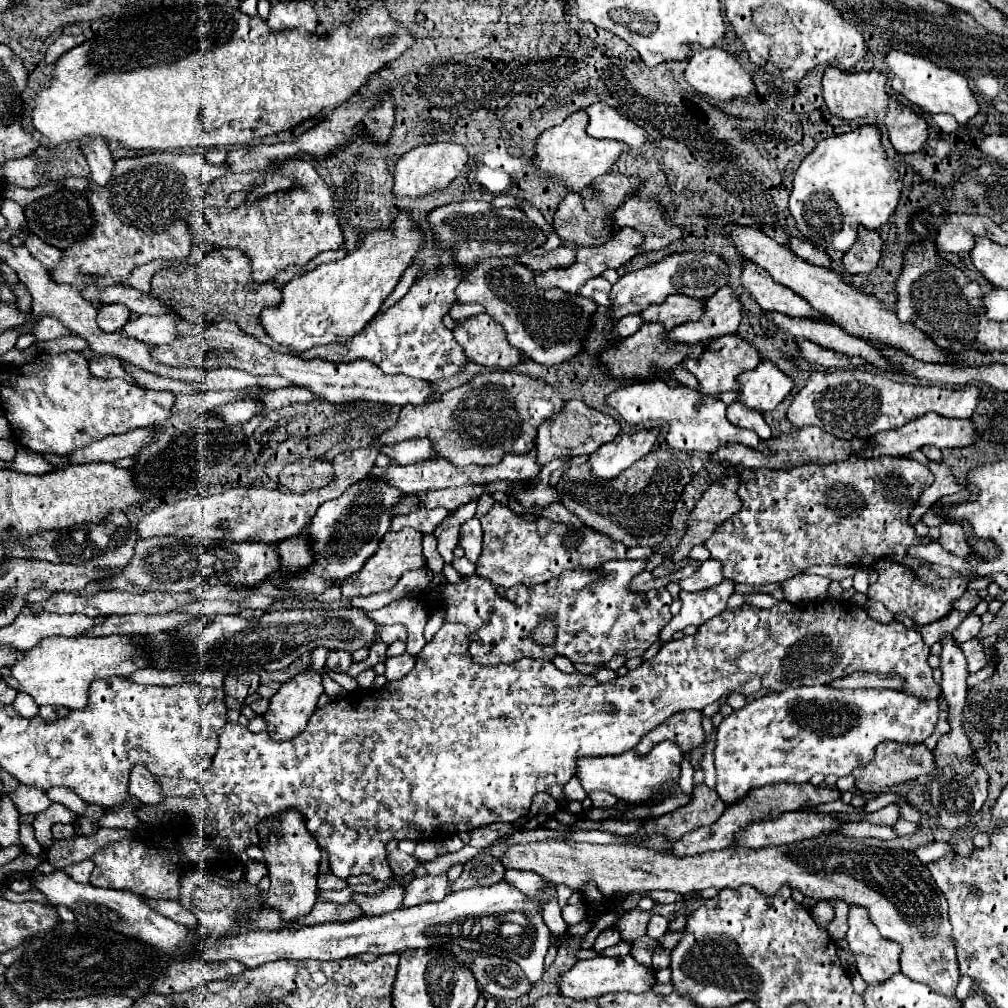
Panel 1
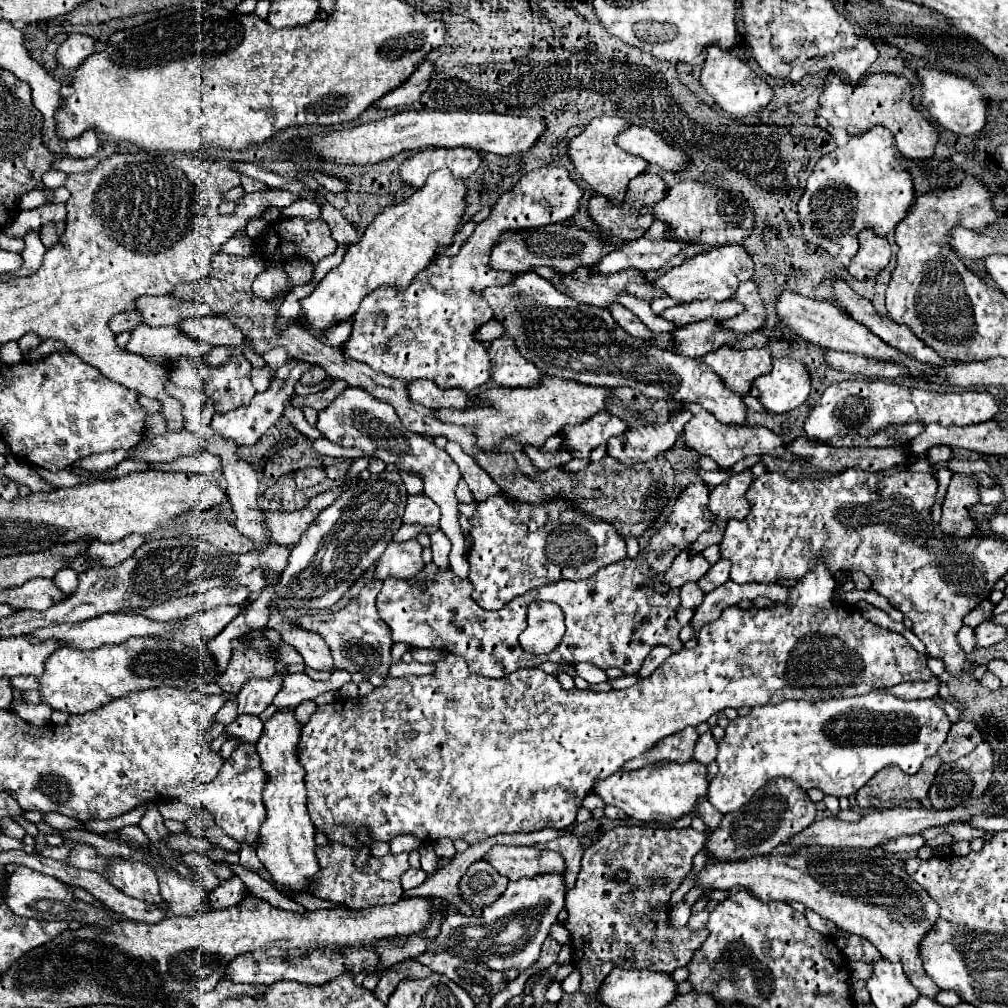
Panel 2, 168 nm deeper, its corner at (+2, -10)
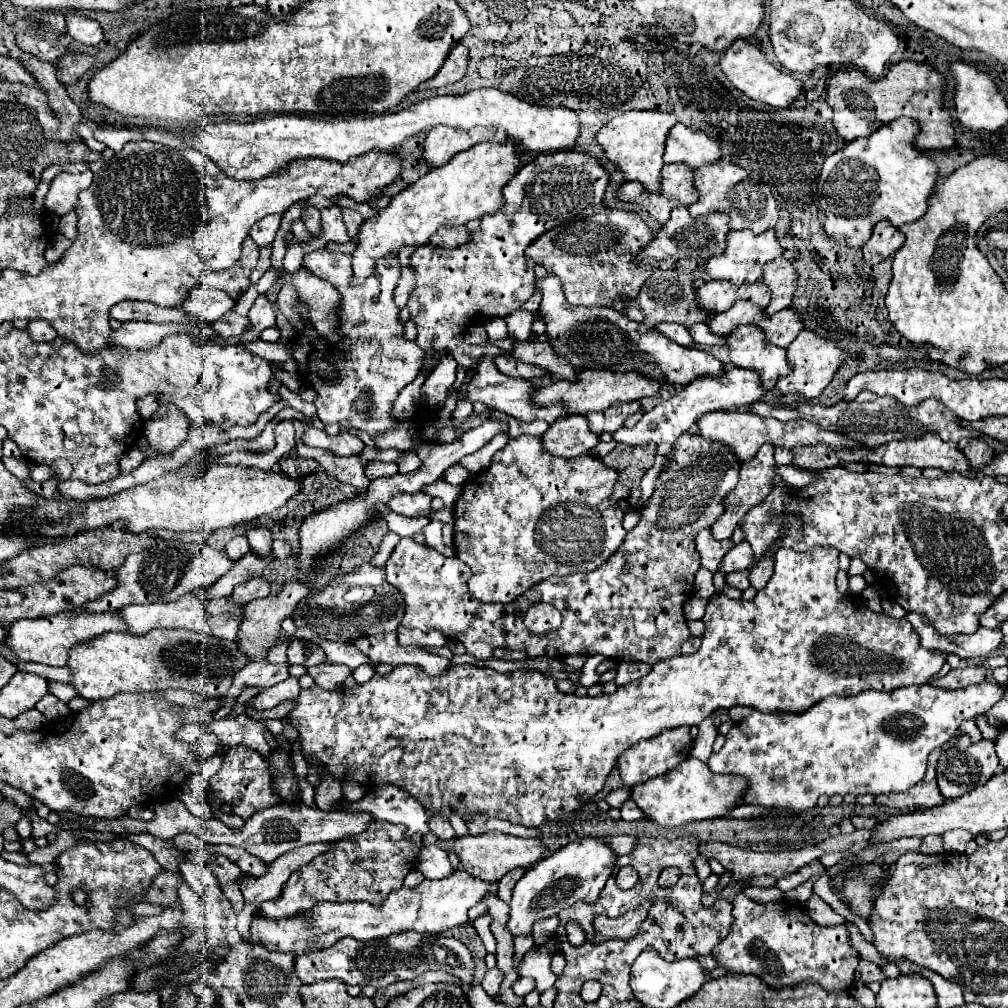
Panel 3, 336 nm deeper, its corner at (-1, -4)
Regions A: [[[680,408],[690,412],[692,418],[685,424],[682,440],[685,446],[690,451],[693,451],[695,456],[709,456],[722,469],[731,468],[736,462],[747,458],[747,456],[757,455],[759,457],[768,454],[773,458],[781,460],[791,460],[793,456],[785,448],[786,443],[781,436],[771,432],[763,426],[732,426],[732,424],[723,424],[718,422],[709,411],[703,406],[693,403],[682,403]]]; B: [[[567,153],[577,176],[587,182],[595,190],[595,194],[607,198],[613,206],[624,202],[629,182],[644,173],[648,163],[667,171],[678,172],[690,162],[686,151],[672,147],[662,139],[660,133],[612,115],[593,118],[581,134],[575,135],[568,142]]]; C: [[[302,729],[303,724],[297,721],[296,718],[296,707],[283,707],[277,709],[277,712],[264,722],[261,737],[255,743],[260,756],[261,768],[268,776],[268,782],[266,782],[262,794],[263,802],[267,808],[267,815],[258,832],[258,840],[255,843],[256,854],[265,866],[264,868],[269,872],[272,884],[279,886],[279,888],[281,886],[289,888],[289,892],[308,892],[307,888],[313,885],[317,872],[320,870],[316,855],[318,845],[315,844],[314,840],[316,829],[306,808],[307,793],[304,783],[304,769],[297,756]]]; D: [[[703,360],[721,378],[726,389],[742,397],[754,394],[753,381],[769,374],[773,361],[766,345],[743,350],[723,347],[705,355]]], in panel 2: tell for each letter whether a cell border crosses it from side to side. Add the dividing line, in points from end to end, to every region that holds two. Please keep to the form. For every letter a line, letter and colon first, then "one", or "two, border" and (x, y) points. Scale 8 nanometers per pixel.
A: one
B: two, border (630, 125), (618, 132), (613, 137), (613, 141), (628, 153), (638, 155), (647, 163)
C: one
D: one

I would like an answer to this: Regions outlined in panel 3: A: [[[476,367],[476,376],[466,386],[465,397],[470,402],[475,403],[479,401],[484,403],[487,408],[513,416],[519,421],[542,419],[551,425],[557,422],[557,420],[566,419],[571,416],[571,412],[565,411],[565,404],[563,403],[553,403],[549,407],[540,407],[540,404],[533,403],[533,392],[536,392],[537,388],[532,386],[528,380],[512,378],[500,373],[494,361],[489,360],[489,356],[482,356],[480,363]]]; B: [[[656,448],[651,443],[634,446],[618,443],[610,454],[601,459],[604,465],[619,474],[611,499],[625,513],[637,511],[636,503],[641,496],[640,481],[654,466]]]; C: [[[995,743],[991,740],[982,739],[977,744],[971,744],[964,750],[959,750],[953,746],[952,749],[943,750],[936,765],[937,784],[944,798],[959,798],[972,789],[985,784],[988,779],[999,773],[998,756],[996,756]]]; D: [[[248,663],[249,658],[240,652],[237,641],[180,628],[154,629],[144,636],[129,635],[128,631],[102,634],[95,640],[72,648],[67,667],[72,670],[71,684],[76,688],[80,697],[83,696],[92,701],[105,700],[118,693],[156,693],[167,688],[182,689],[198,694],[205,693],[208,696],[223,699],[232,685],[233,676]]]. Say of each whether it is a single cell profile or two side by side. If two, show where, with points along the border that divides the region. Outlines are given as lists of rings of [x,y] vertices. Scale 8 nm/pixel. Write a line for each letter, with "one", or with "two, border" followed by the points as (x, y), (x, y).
A: one
B: one
C: one
D: one

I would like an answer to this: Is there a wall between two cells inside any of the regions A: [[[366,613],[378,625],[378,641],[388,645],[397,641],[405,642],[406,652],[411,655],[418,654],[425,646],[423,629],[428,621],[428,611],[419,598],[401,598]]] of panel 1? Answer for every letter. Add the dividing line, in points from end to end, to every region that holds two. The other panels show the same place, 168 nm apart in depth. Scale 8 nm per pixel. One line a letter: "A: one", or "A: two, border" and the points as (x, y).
A: two, border (378, 625), (400, 623), (407, 632), (406, 643)

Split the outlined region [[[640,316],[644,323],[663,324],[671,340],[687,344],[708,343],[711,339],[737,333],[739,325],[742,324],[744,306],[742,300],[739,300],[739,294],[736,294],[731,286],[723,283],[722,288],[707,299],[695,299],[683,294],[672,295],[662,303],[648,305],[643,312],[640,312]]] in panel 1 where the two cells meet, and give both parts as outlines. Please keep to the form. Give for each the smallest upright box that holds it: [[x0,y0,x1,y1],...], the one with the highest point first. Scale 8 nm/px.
[[668,283,744,344],[640,294,706,330]]

